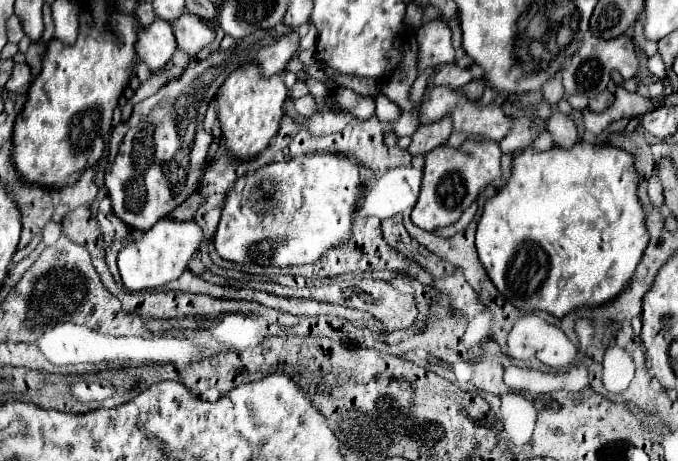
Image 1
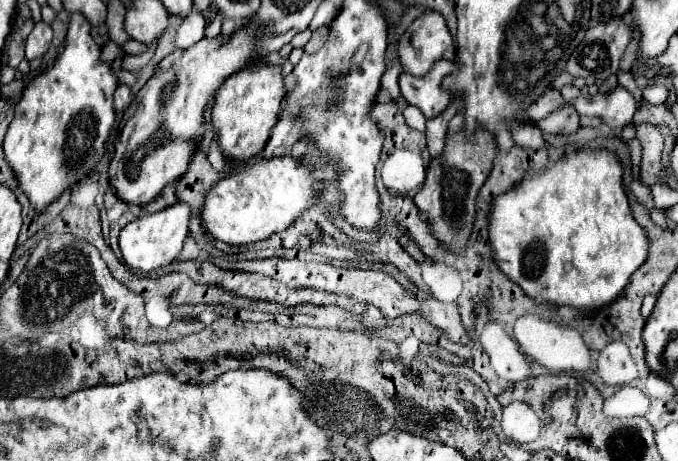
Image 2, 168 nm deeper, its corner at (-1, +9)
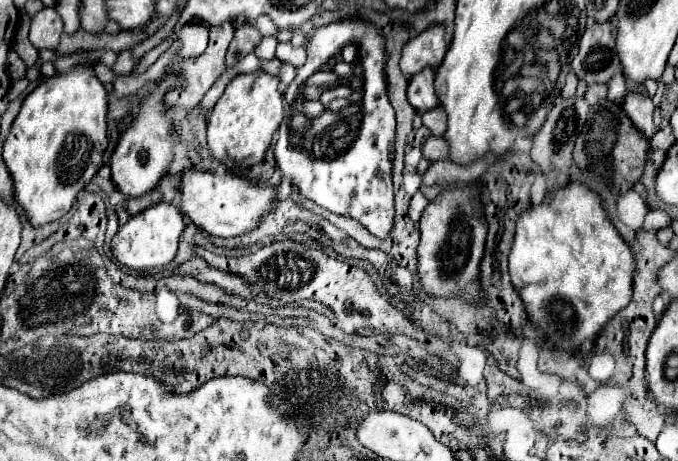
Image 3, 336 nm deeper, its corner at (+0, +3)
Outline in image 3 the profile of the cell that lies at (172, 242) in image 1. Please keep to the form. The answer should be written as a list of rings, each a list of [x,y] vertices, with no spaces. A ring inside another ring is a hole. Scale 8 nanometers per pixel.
[[[159,201],[143,209],[141,213],[129,217],[129,221],[119,227],[119,231],[111,241],[111,251],[119,263],[131,269],[149,269],[149,267],[167,265],[169,261],[173,261],[177,253],[177,243],[183,227],[185,227],[183,213],[173,203]]]

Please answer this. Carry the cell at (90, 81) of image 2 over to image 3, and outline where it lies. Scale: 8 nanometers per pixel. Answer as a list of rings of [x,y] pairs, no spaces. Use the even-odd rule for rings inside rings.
[[[77,67],[69,73],[63,73],[63,75],[53,75],[49,79],[45,79],[33,93],[29,93],[21,105],[21,111],[19,115],[15,117],[13,125],[11,125],[11,131],[3,143],[3,159],[5,159],[5,165],[7,169],[11,171],[11,177],[13,177],[13,197],[15,201],[25,209],[27,213],[27,219],[39,227],[39,225],[45,225],[45,223],[51,223],[51,221],[57,221],[61,219],[75,203],[77,199],[77,193],[83,191],[87,187],[87,183],[91,181],[91,177],[99,171],[99,167],[103,165],[103,153],[107,149],[107,91],[105,87],[101,85],[101,81],[95,77],[95,73],[89,69],[89,67]]]

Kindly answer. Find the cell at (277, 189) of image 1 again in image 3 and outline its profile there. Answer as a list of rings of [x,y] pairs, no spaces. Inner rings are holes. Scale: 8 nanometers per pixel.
[[[193,165],[181,175],[181,213],[187,215],[199,229],[215,237],[237,237],[251,231],[261,217],[275,209],[275,189],[267,183],[253,183],[233,173],[215,175],[211,171],[197,171]]]

